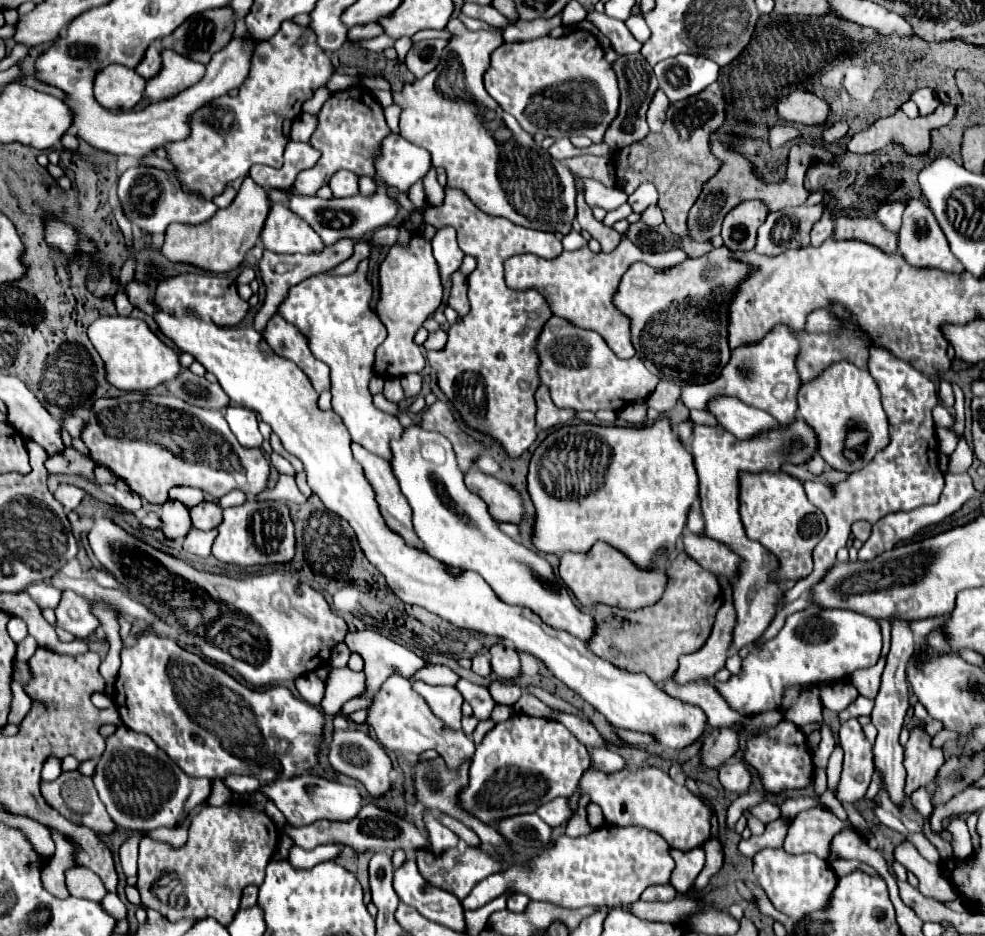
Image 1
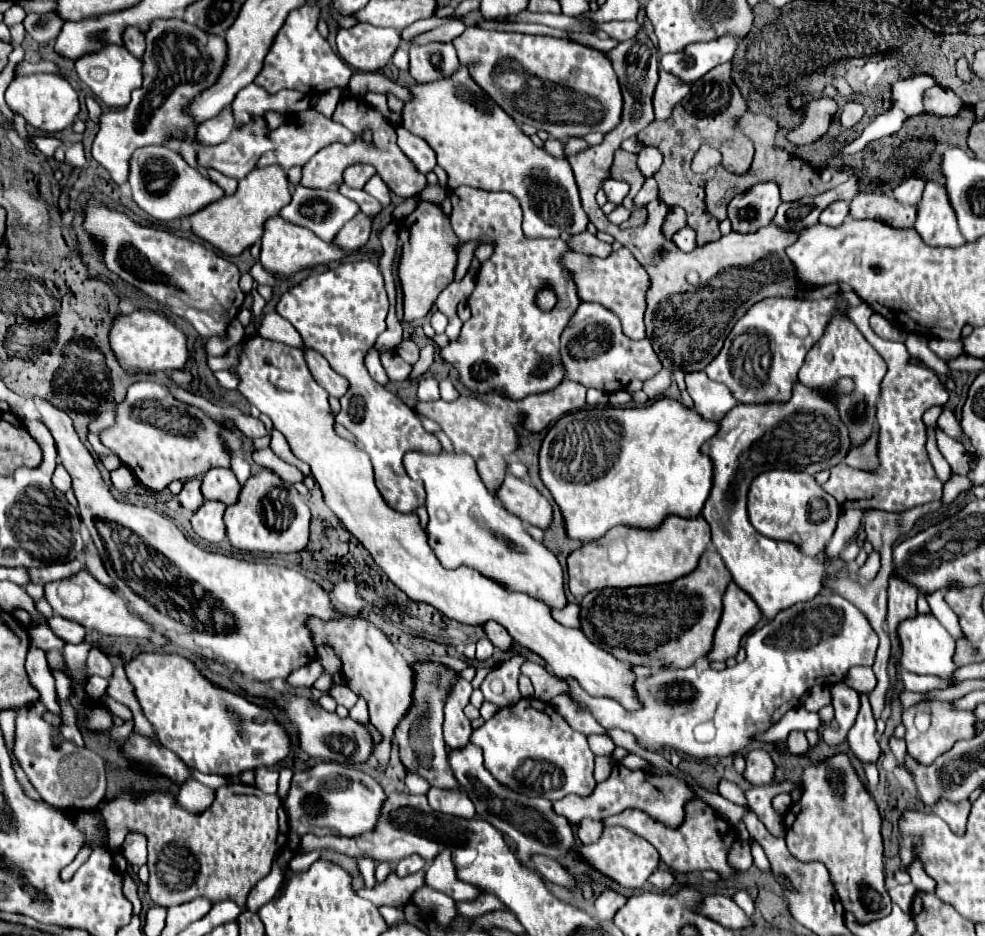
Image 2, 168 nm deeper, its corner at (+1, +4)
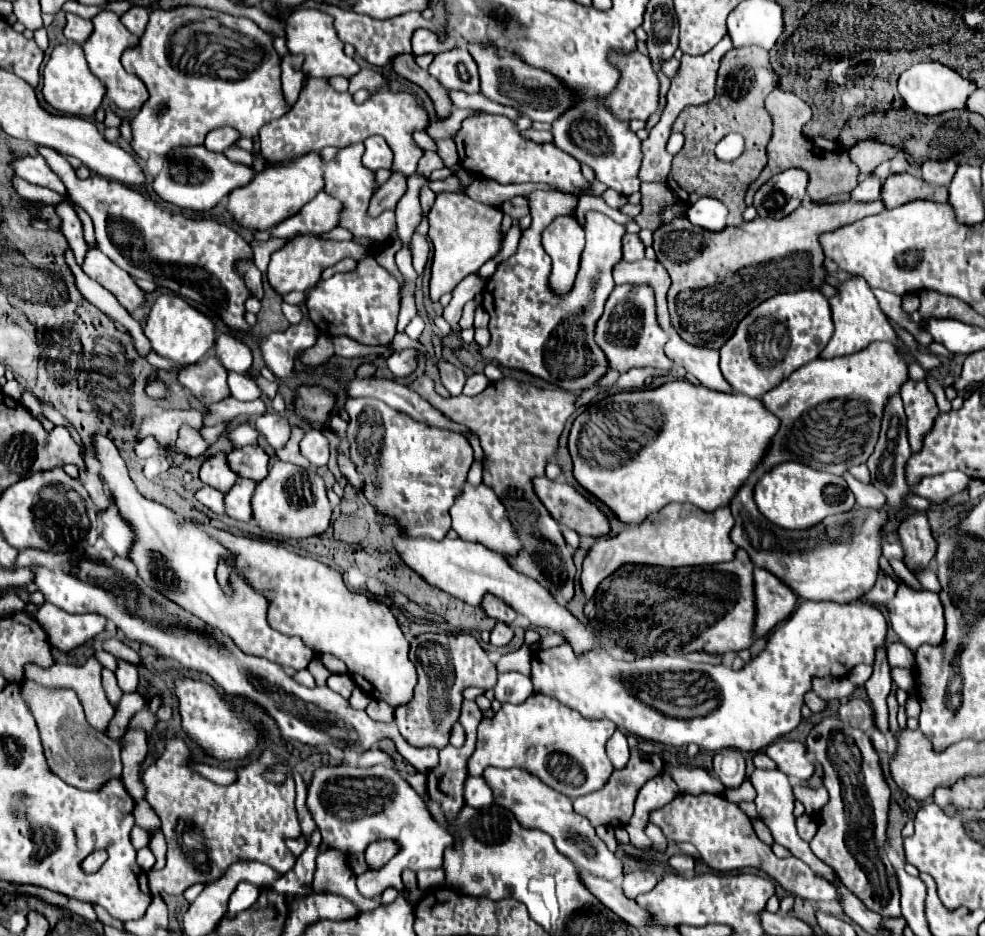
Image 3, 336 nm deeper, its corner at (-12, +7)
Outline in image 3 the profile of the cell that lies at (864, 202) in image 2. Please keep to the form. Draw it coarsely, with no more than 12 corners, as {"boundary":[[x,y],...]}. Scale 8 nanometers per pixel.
{"boundary":[[909,172],[887,176],[885,208],[911,198],[945,202],[947,186],[933,186]]}

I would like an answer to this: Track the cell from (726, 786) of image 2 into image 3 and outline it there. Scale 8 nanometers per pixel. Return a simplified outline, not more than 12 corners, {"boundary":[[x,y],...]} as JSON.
{"boundary":[[741,750],[713,756],[713,772],[727,788],[745,780]]}

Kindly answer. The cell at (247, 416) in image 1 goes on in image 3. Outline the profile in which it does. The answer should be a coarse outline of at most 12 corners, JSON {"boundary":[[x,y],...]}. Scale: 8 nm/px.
{"boundary":[[279,412],[255,420],[257,430],[277,450],[291,436],[291,424]]}

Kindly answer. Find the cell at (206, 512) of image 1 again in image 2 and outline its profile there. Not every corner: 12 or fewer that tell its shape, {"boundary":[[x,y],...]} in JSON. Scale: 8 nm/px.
{"boundary":[[230,469],[202,479],[206,501],[234,505],[240,485]]}

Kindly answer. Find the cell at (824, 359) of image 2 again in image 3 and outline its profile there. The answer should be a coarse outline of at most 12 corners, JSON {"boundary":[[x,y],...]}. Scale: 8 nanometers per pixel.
{"boundary":[[861,276],[829,298],[835,334],[821,358],[855,354],[895,330]]}

